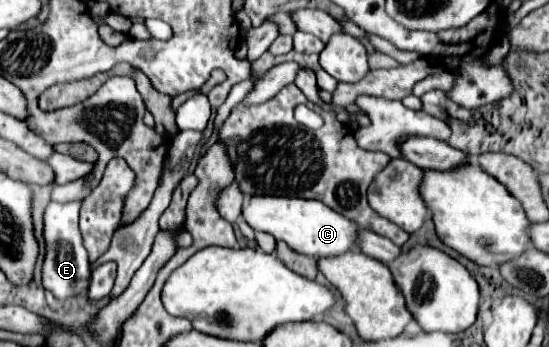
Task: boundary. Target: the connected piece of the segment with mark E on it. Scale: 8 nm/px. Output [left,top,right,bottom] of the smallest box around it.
[43,200,91,300]

